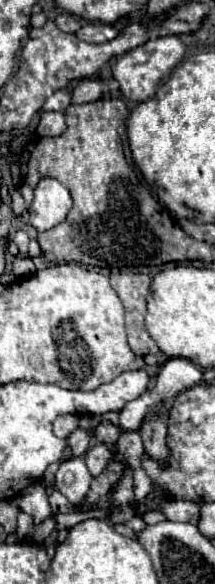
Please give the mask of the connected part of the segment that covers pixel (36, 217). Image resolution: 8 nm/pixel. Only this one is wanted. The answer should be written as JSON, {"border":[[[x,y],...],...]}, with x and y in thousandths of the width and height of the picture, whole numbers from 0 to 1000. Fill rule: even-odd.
{"border":[[[205,303],[158,320],[158,344],[140,351],[140,382],[177,396],[242,392],[288,382],[335,354],[326,327],[260,307]]]}

